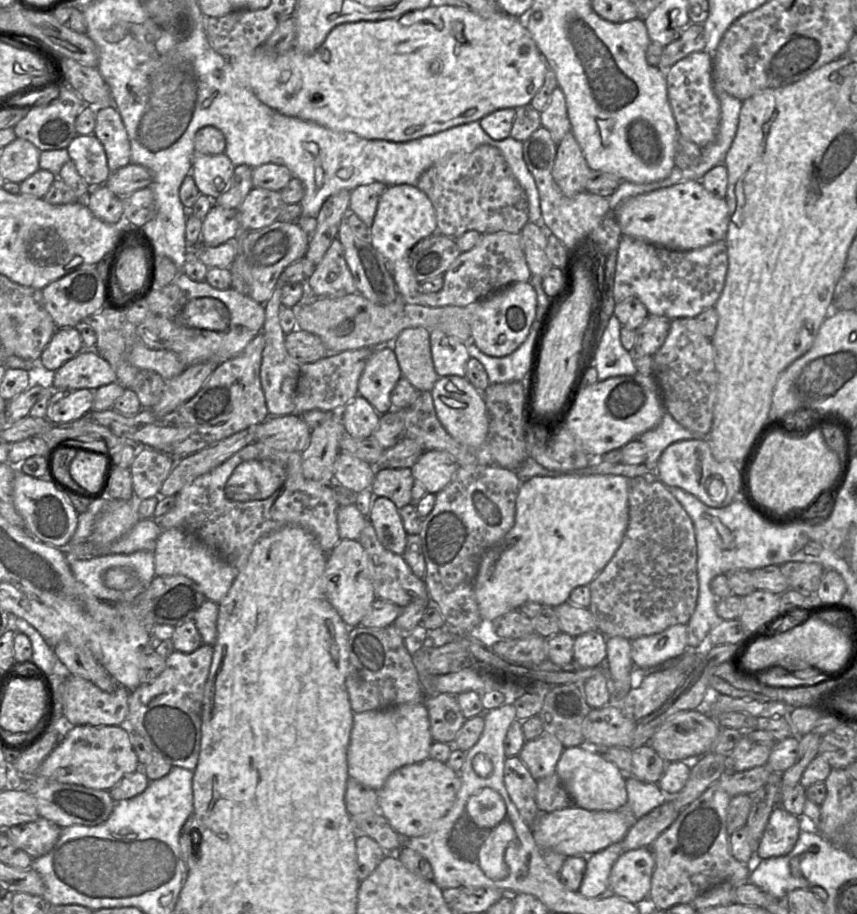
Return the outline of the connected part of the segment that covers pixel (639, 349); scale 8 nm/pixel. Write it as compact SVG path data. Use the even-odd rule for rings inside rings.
M649 315L635 331L634 353L636 356L653 356L663 345L670 328L670 319Z

